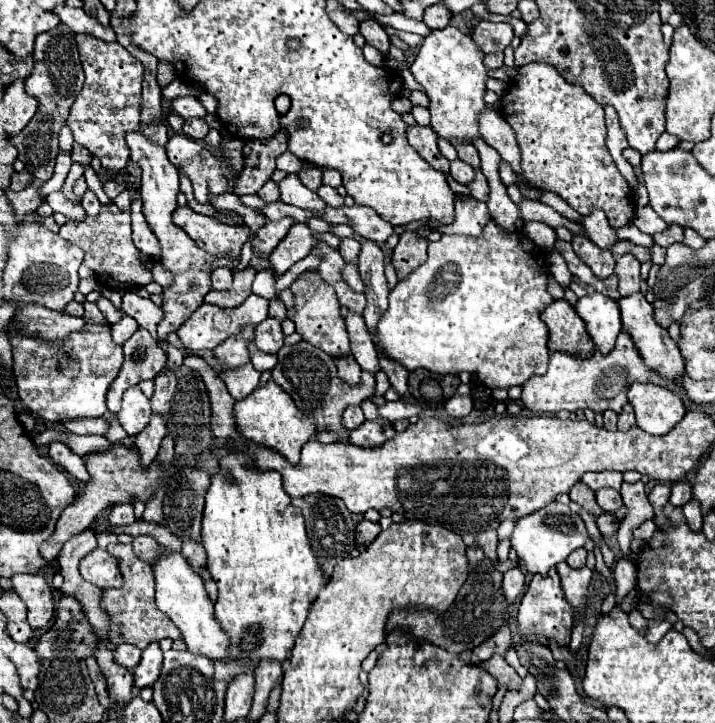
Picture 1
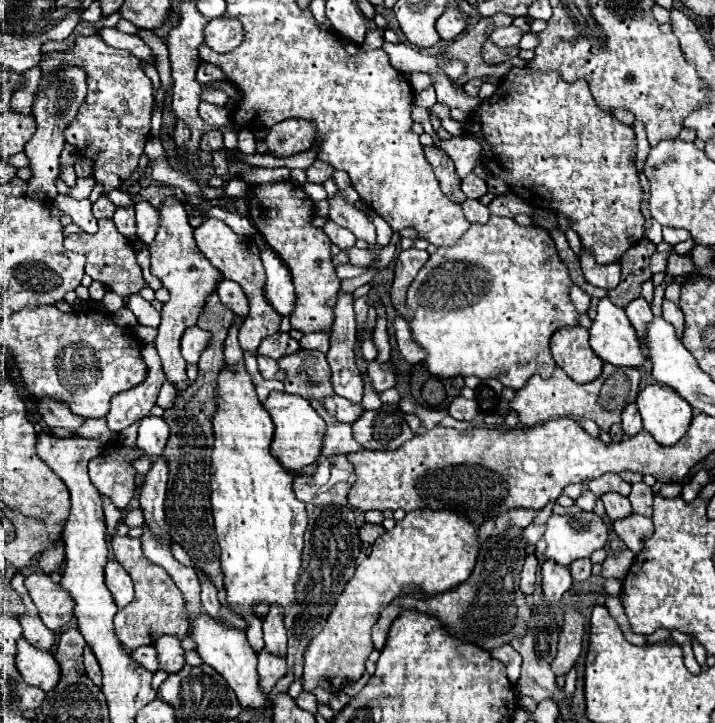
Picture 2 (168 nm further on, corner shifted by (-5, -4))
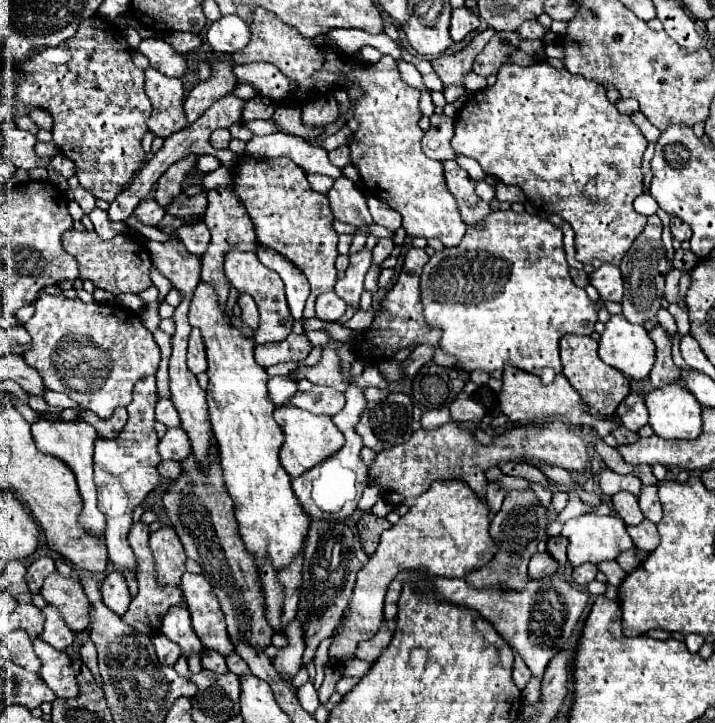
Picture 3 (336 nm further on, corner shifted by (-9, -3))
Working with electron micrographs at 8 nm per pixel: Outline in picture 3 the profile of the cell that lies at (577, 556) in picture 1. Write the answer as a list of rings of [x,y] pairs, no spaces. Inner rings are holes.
[[[583,563],[583,565],[579,565],[579,567],[573,569],[573,581],[579,583],[579,585],[587,585],[587,583],[591,583],[591,581],[595,579],[597,571],[599,571],[597,565],[593,565],[593,563]]]

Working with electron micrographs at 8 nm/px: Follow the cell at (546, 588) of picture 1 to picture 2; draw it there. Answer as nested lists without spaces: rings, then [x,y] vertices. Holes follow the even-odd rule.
[[[549,560],[541,566],[541,588],[543,588],[543,600],[547,606],[557,606],[561,602],[563,592],[567,592],[573,584],[573,578],[569,574],[569,568],[563,568],[559,564],[551,564]]]

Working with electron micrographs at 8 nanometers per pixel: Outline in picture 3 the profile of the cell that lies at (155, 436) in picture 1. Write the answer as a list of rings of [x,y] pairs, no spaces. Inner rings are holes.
[[[165,525],[159,531],[151,533],[149,547],[155,559],[155,573],[157,573],[157,583],[165,585],[179,585],[181,577],[185,573],[185,551],[183,545],[173,531],[173,527]]]

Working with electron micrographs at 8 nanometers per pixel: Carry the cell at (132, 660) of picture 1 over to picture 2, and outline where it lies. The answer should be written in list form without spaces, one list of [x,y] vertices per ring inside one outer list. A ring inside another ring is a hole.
[[[153,646],[133,650],[133,652],[131,652],[131,658],[133,658],[139,666],[143,666],[145,670],[149,670],[149,672],[157,672],[157,668],[159,668],[157,656],[155,656],[155,648],[153,648]]]

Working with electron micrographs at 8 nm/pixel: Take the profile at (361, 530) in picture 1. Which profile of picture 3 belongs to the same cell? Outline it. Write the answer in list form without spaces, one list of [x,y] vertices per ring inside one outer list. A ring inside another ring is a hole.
[[[365,513],[359,523],[357,523],[357,531],[359,531],[359,537],[361,537],[361,545],[363,545],[363,551],[367,555],[373,555],[375,549],[377,549],[377,543],[379,543],[379,537],[385,529],[389,529],[391,523],[387,519],[381,519],[381,517],[375,517],[373,513]]]

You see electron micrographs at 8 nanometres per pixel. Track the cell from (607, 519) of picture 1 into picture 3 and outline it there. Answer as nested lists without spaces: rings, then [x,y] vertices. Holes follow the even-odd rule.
[[[645,519],[643,523],[629,527],[629,535],[635,543],[635,547],[643,549],[643,551],[653,551],[659,545],[659,533],[657,533],[657,525],[651,523],[649,519]]]

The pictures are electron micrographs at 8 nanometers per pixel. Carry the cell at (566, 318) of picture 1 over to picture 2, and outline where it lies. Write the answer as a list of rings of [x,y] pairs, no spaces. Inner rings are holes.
[[[567,326],[553,334],[551,354],[557,366],[561,366],[577,382],[591,382],[601,372],[601,358],[589,346],[589,332],[583,326]]]

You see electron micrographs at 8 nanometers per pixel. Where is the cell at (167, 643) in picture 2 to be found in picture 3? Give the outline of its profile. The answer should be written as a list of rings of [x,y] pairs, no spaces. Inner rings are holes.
[[[185,599],[165,613],[161,633],[167,639],[171,639],[173,643],[177,643],[185,655],[189,655],[193,651],[203,651],[203,645],[199,643],[199,639],[191,627],[191,617],[187,611]]]

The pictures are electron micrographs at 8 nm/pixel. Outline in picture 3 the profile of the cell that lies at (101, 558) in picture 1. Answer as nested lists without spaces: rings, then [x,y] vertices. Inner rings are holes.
[[[111,571],[109,575],[105,575],[103,585],[101,585],[101,599],[119,617],[123,613],[127,613],[129,603],[131,603],[131,597],[129,597],[129,589],[127,589],[125,577],[121,573]]]

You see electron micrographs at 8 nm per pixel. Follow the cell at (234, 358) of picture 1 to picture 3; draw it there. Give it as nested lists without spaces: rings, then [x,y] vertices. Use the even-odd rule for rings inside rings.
[[[229,251],[225,257],[225,275],[229,283],[239,291],[247,293],[255,299],[259,313],[261,313],[261,323],[259,329],[255,331],[255,343],[269,343],[269,341],[283,341],[292,332],[294,318],[292,317],[287,301],[285,301],[285,291],[283,291],[283,281],[281,277],[267,269],[263,263],[259,263],[255,253],[241,253],[241,251]]]

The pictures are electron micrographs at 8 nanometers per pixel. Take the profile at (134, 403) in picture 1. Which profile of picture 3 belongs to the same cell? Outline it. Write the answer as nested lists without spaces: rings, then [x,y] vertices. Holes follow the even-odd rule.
[[[181,427],[167,429],[165,437],[159,441],[159,455],[163,459],[175,459],[175,461],[183,461],[191,455],[191,443]]]

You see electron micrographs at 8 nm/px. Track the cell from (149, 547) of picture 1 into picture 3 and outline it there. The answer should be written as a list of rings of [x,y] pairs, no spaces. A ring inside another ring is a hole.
[[[185,573],[179,589],[183,591],[183,597],[187,601],[193,629],[201,645],[221,655],[231,655],[235,649],[225,629],[225,615],[209,581],[203,575]]]

